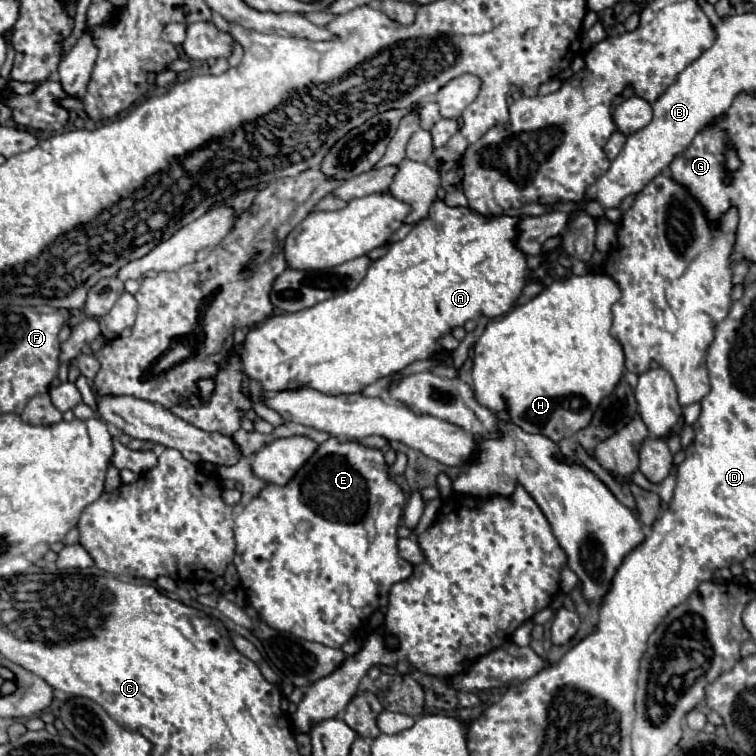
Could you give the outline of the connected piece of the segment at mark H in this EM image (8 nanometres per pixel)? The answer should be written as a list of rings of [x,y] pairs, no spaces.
[[[606,273],[572,275],[544,287],[534,299],[514,307],[498,321],[490,321],[482,337],[474,345],[474,391],[478,403],[492,409],[500,419],[512,421],[528,433],[542,433],[552,441],[572,437],[584,429],[598,403],[614,391],[624,375],[622,345],[610,333],[610,307],[620,299],[622,291]]]

